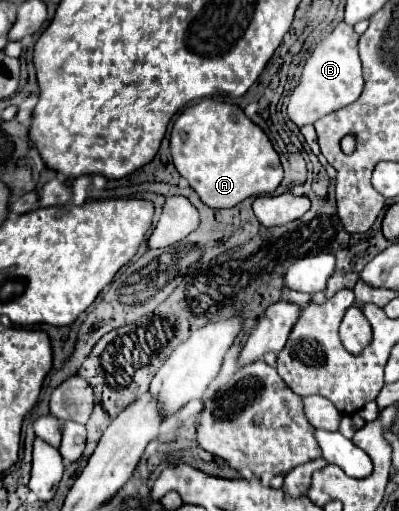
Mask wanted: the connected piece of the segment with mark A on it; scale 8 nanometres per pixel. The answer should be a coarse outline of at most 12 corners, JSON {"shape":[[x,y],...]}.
{"shape":[[239,106],[173,122],[177,172],[211,208],[271,194],[283,168]]}

